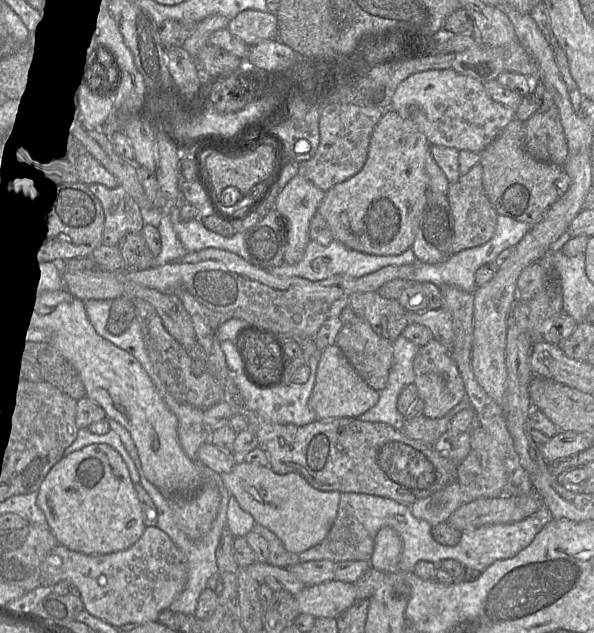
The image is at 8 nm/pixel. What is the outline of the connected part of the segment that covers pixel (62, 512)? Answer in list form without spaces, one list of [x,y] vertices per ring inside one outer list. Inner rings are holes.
[[[91,444],[85,446],[80,450],[64,456],[60,461],[58,461],[51,468],[38,490],[37,506],[44,513],[47,520],[47,525],[55,536],[58,544],[63,545],[69,550],[86,555],[103,555],[127,550],[141,538],[146,528],[143,522],[142,509],[138,500],[137,491],[134,483],[131,480],[128,467],[122,459],[122,456],[107,444]]]

